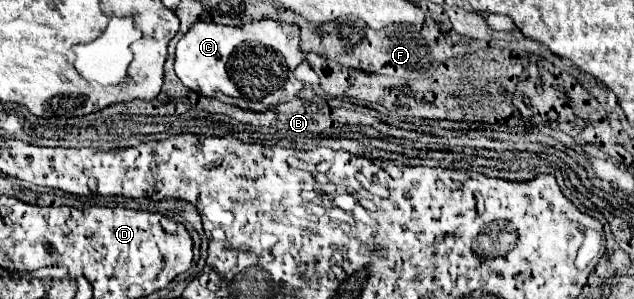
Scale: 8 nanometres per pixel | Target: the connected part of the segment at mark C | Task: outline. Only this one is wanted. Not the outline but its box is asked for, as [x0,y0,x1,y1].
[175,18,305,112]

